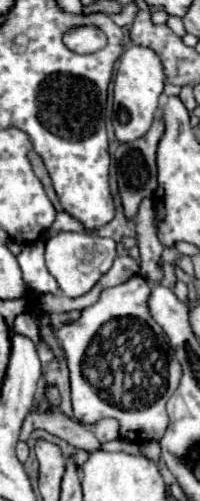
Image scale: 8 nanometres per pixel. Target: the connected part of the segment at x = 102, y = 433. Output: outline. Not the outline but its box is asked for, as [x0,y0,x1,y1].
[92,419,120,441]

